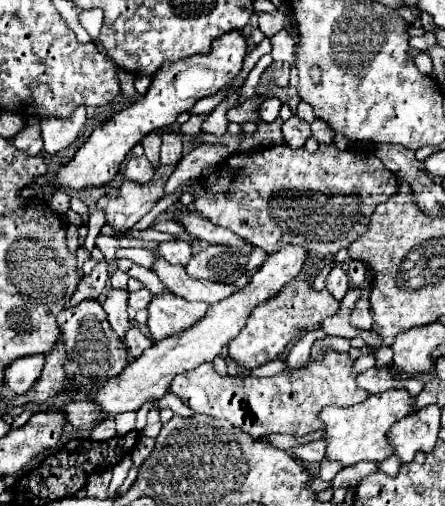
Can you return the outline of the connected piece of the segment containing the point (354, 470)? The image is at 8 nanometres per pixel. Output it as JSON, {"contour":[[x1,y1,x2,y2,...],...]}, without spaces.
{"contour":[[360,461,360,463,348,465,344,471,340,471,340,475,336,475,332,485,334,485,334,489,342,487,342,485,354,489,354,487,358,487,358,483,364,477,368,477,370,473,376,473,376,471,378,471,378,463,376,461]]}

